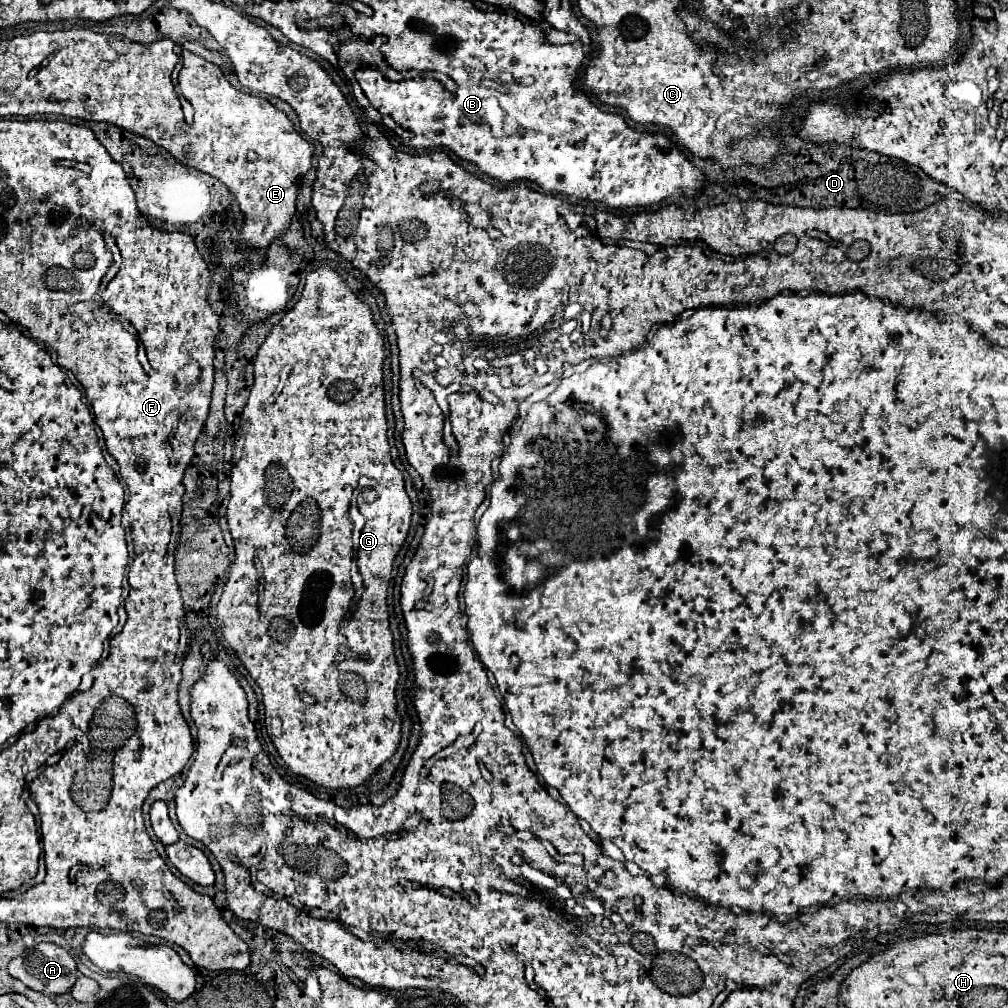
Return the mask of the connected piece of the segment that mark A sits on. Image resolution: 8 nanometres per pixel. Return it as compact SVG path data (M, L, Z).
M42 942L32 950L24 950L8 964L8 972L28 988L48 996L68 992L78 978L74 958L52 942Z

